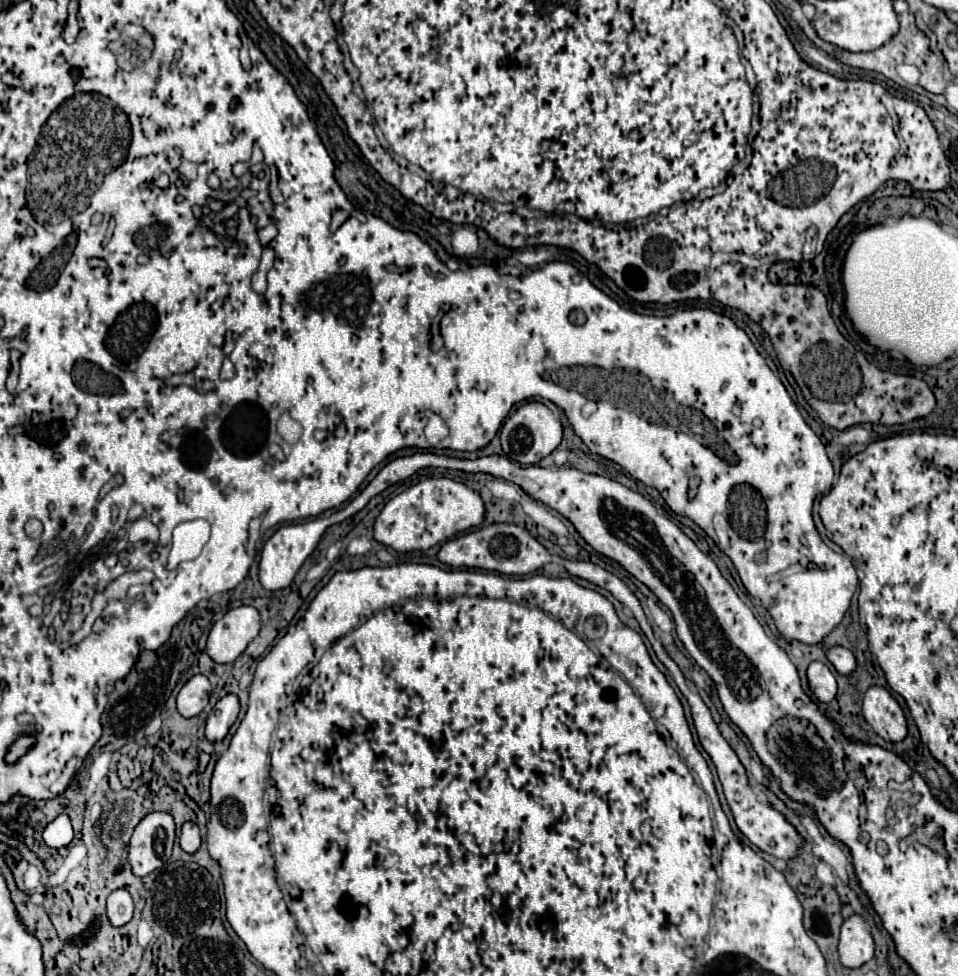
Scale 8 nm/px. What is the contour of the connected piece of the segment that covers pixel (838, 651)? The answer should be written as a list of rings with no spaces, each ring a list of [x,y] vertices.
[[[834,646],[828,650],[828,660],[836,668],[838,674],[850,676],[856,670],[856,658],[849,649],[842,646]]]

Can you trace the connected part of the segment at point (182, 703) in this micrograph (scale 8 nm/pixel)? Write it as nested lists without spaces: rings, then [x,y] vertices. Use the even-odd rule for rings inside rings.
[[[196,674],[182,686],[182,690],[176,696],[178,712],[184,718],[198,716],[204,710],[204,706],[208,704],[208,698],[210,698],[210,682],[206,676]]]

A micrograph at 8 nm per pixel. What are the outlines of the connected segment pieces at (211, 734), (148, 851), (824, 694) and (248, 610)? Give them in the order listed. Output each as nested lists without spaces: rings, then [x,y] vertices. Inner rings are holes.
[[[226,694],[224,698],[220,698],[206,720],[206,738],[212,742],[222,740],[228,734],[234,720],[238,718],[238,712],[240,712],[240,704],[236,694]]]
[[[168,812],[146,814],[132,832],[128,860],[136,876],[146,876],[156,868],[162,868],[172,854],[174,844],[174,820]]]
[[[812,662],[806,670],[808,686],[814,692],[816,700],[830,702],[836,696],[836,674],[822,662]]]
[[[238,606],[212,626],[208,636],[208,656],[218,664],[234,662],[258,632],[258,610],[252,606]]]

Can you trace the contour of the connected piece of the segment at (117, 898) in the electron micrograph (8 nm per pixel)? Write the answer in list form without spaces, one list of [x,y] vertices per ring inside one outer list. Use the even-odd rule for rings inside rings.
[[[114,890],[108,896],[108,920],[114,926],[124,926],[126,922],[130,922],[132,912],[134,912],[134,904],[126,890]]]

